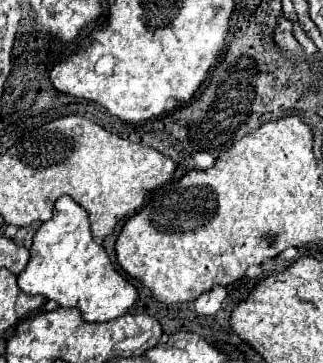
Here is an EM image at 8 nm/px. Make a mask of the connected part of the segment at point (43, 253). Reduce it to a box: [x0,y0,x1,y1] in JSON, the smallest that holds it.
[18,195,138,323]

